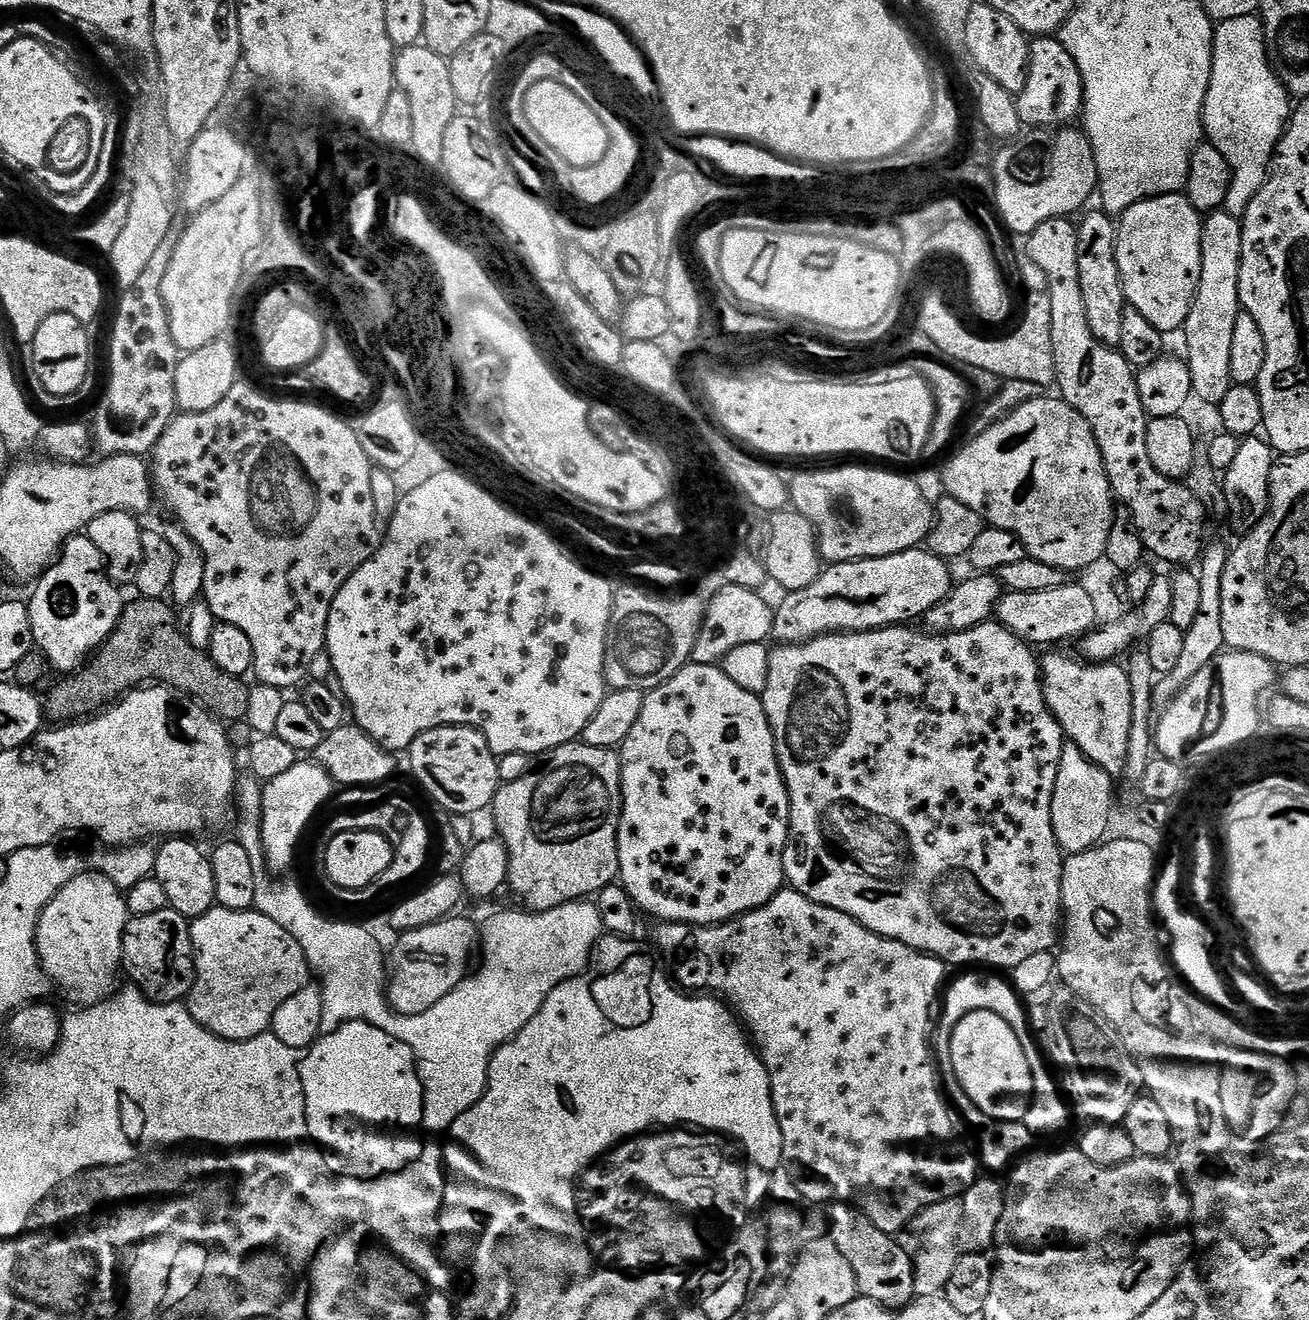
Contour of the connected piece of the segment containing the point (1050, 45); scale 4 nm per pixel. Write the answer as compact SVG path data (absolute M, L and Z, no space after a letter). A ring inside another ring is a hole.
M1055 35L1037 36L1029 43L1026 86L1014 97L1018 118L1032 130L1059 130L1081 119L1084 110L1082 74L1074 58L1070 58L1070 50L1066 50Z

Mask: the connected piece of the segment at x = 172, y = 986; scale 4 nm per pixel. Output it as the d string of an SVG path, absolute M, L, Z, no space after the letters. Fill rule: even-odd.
M173 908L158 910L158 914L142 914L129 919L124 931L124 963L122 965L131 983L157 1004L174 1004L192 993L196 981L196 958L192 955L192 929L189 917L178 914Z

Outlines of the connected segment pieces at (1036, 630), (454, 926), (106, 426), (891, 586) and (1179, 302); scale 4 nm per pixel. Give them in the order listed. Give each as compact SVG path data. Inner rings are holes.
M1066 582L1062 586L1054 586L1050 590L1034 590L1033 592L1010 592L1005 591L1001 595L999 604L996 605L994 613L995 619L1003 624L1009 630L1024 641L1029 646L1036 644L1052 644L1048 646L1060 646L1063 640L1075 641L1077 638L1084 636L1085 633L1091 632L1097 627L1098 607L1095 604L1095 598L1091 591L1084 589L1080 584Z
M453 914L430 926L401 932L395 937L396 945L386 956L386 995L388 1005L394 1011L403 1016L422 1014L438 1006L438 1002L469 975L473 967L472 951L478 948L478 924L460 915Z
M172 234L162 238L162 244L158 246L158 250L154 250L154 255L151 256L146 270L142 270L138 282L123 289L124 297L116 308L116 321L112 324L112 369L108 372L108 389L100 400L100 409L97 410L96 417L90 420L95 451L100 451L104 456L143 457L151 453L158 438L162 438L168 423L177 415L174 378L182 352L172 337L170 318L162 294L162 280L166 276L167 267L170 266L176 241L177 237Z
M924 546L882 558L848 560L844 564L825 567L820 577L806 586L806 590L787 593L783 597L785 600L775 605L771 639L776 644L802 644L816 636L827 636L829 632L866 632L916 622L912 620L919 621L952 593L954 579L948 568L951 568L949 561L936 556Z
M1171 192L1165 196L1151 196L1149 200L1142 200L1130 206L1125 210L1124 215L1119 217L1118 227L1116 230L1116 261L1118 262L1118 270L1122 278L1122 286L1124 287L1124 299L1134 310L1138 310L1138 314L1142 314L1149 322L1154 322L1154 326L1159 332L1171 334L1171 332L1179 333L1183 329L1186 318L1192 309L1192 303L1196 297L1198 290L1198 282L1202 274L1202 230L1204 225L1202 223L1201 213L1196 211L1187 195L1177 194Z

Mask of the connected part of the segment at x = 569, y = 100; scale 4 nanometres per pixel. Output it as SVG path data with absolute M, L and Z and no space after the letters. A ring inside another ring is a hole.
M543 80L532 84L530 90L524 95L524 109L526 110L526 122L534 126L534 134L554 150L568 163L569 169L589 168L602 158L608 149L608 135L606 126L598 119L598 114L578 98L578 94L570 94L566 86L562 86L553 80Z

